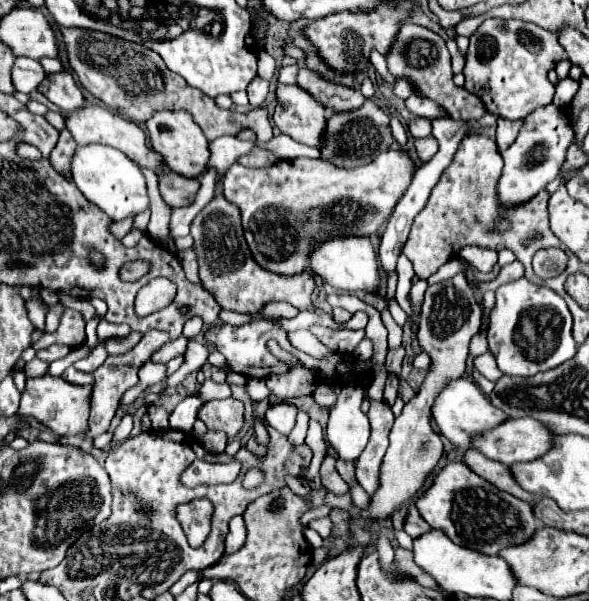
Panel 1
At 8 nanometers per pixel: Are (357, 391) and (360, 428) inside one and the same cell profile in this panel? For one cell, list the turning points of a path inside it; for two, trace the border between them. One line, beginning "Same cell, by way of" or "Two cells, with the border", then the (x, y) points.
Same cell, by way of (357, 421)

